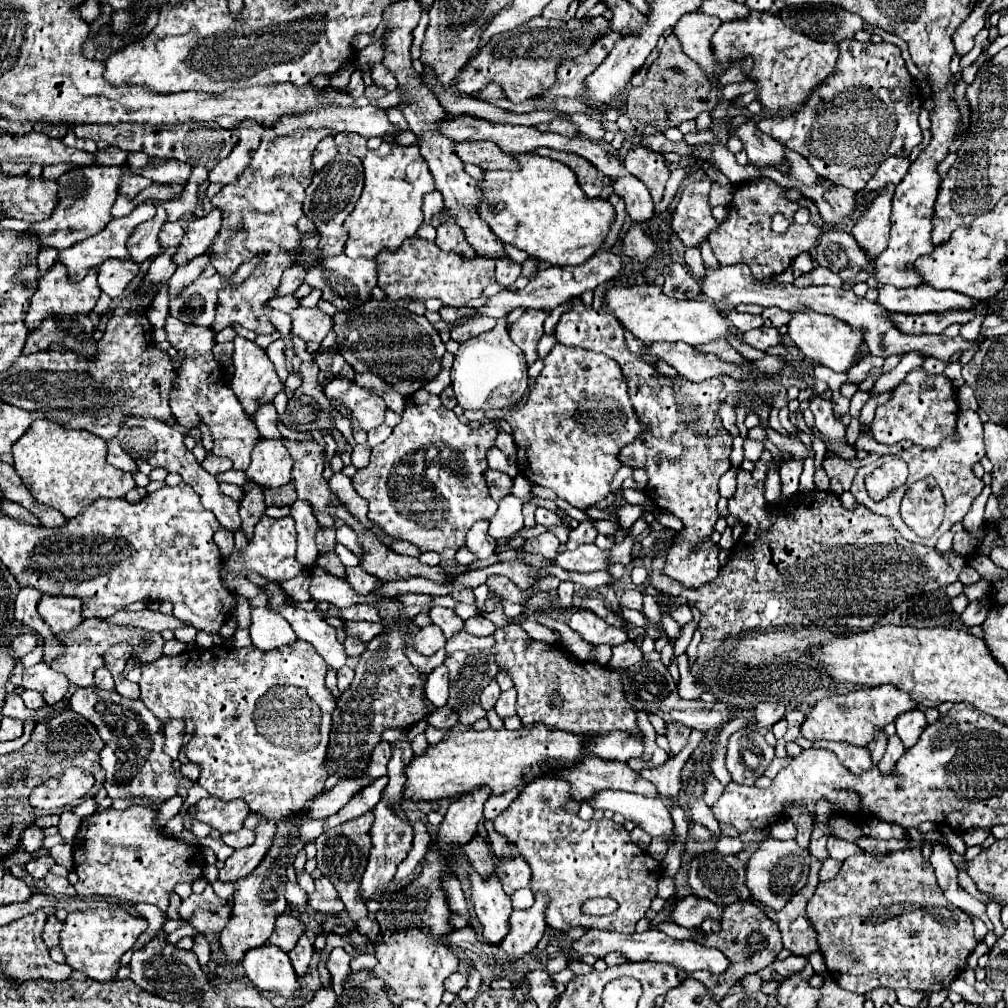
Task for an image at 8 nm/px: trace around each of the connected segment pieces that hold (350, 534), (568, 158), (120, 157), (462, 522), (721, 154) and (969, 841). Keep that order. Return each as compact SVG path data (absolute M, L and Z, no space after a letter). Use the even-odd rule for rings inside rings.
M342 526L342 528L338 528L336 530L336 542L338 544L342 544L342 546L346 546L350 552L354 552L358 558L362 558L364 554L362 554L362 544L358 542L358 538L356 538L356 532L352 530L352 528L348 528L348 526Z
M544 148L534 150L534 154L548 156L548 158L554 158L558 162L566 164L576 174L578 184L588 198L598 198L602 188L612 184L610 178L604 178L604 174L600 174L600 170L596 170L590 162L584 162L584 158L580 158L576 154L564 154L564 152L558 152L558 150L544 150Z
M106 146L104 150L96 150L94 154L98 160L94 164L98 166L122 166L126 164L126 156L128 152L126 150L120 150L120 148L114 148L114 146Z
M418 390L406 398L402 422L392 430L392 436L372 448L370 464L354 474L354 490L368 502L370 522L380 526L386 534L396 540L406 540L422 552L438 552L442 560L452 560L466 544L466 532L472 524L482 518L490 518L498 508L484 482L484 470L488 468L484 454L490 448L492 428L486 428L484 424L480 430L472 430L468 424L462 424L452 410L444 408L438 396ZM446 450L450 450L450 456L442 454Z
M716 142L714 148L712 148L712 156L720 168L720 172L734 184L742 184L742 182L748 182L750 178L756 180L756 178L762 178L762 174L754 168L754 166L740 166L734 158L734 154L724 148L722 142Z
M972 828L968 832L964 832L964 842L966 846L980 846L980 842L984 842L990 836L990 830L980 830L980 828Z

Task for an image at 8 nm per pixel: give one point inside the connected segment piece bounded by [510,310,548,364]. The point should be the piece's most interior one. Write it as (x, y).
(526, 332)

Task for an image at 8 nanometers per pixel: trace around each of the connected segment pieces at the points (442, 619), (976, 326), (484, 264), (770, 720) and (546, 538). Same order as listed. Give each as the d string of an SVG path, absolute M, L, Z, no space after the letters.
M434 606L434 608L430 608L428 616L430 616L430 620L432 620L436 626L442 628L442 632L444 632L446 638L452 638L456 632L460 632L460 630L464 628L462 618L458 618L452 608Z
M985 315L975 316L969 323L963 325L960 330L960 336L965 340L976 340L980 335L980 327L986 318Z
M418 236L408 238L404 246L396 250L396 254L388 254L388 250L384 250L384 254L376 256L376 262L378 286L390 300L412 298L416 302L424 302L428 298L438 298L446 306L462 306L464 302L478 298L482 290L494 282L494 262L488 262L488 258L462 262L462 258L456 258L456 254L442 252L434 242L422 240Z
M766 702L766 704L758 704L754 708L754 724L758 728L772 728L778 720L784 718L786 708L782 704L774 704L774 702Z
M542 532L538 538L528 540L524 544L524 552L528 552L528 554L540 554L546 560L554 560L558 546L560 546L560 542L558 542L558 538L552 532Z

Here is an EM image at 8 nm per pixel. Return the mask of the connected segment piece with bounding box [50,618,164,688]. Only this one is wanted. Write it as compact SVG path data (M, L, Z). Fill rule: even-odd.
M90 618L84 620L78 628L64 632L64 634L56 634L56 638L66 646L66 652L58 654L52 660L52 670L62 672L68 676L68 680L78 686L78 688L88 688L94 684L94 670L104 666L104 658L102 654L106 652L106 648L120 644L120 642L128 642L134 648L134 654L140 658L140 662L152 662L156 658L160 658L162 654L162 646L164 646L164 638L160 634L152 634L152 632L144 632L138 628L130 628L130 626L110 626L108 622L104 622L102 618ZM142 642L148 642L148 646L142 648Z

